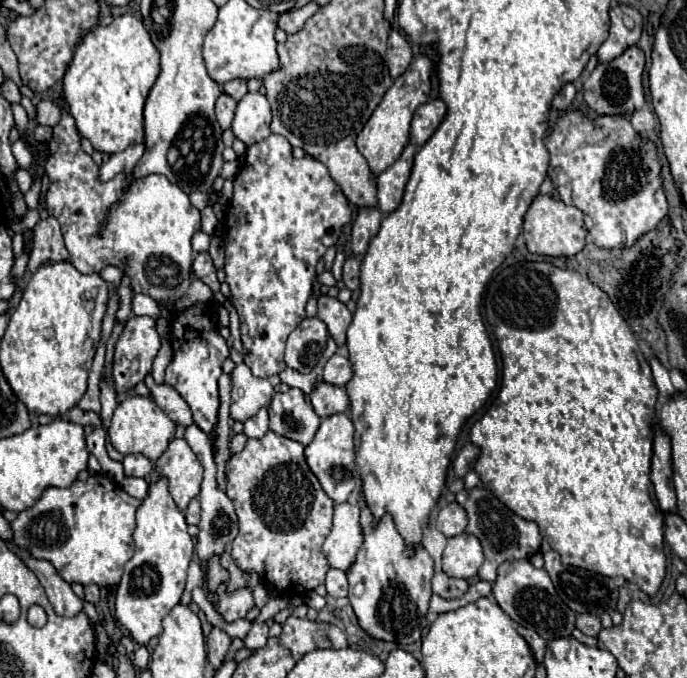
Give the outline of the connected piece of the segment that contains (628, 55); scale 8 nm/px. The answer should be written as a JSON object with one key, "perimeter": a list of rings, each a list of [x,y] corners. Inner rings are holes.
{"perimeter":[[[630,46],[624,54],[614,58],[612,62],[598,64],[590,78],[584,82],[584,102],[598,116],[602,114],[622,114],[630,116],[632,112],[644,106],[644,90],[642,90],[642,72],[644,72],[644,54],[640,48]]]}

